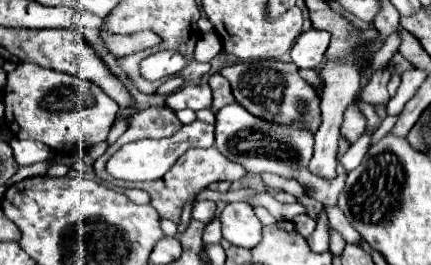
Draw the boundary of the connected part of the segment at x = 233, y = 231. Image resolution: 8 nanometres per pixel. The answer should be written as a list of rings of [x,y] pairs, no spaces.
[[[229,202],[221,216],[223,238],[235,246],[253,248],[261,240],[261,222],[257,220],[252,206],[247,202]]]

